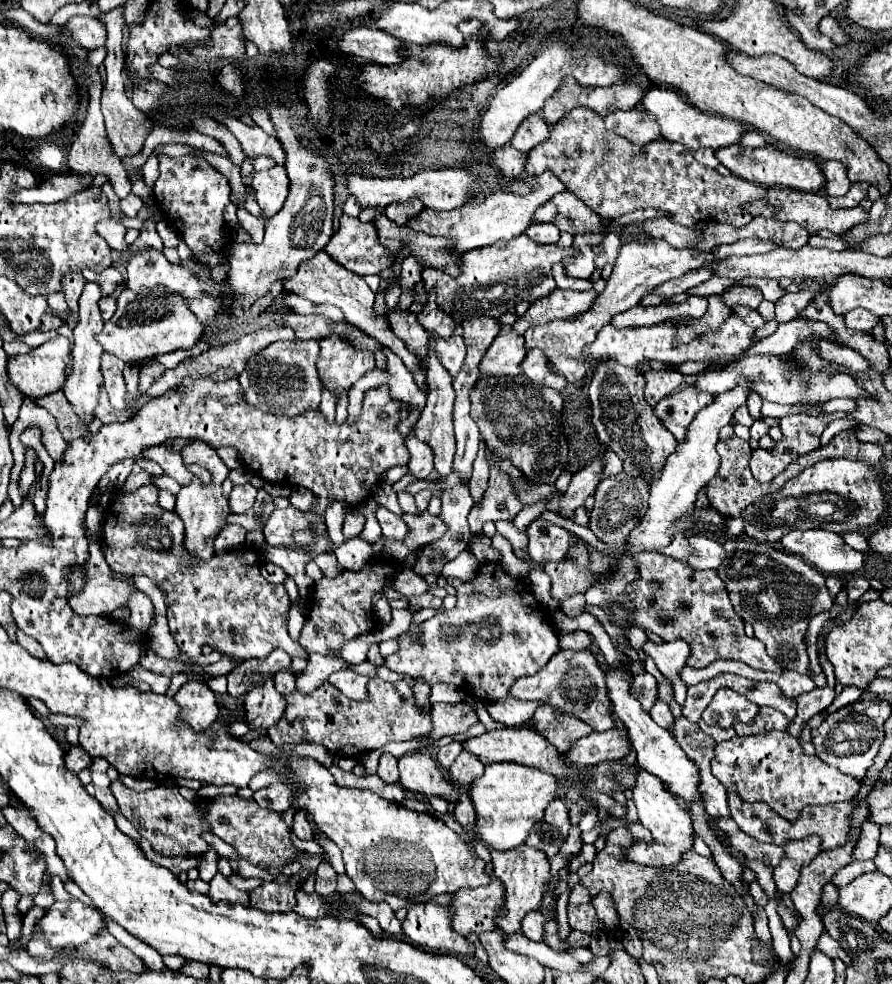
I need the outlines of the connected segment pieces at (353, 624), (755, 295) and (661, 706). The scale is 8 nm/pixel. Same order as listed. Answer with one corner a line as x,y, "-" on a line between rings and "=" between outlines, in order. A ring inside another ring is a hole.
368,563
360,573
346,571
334,579
324,577
322,581
318,581
310,595
312,611
308,611
308,621
304,623
298,643
308,653
330,655
332,651
338,651
344,641
374,631
376,617
372,609
372,597
382,591
390,599
400,599
400,593
396,593
392,587
392,575
394,569
390,569
388,565
=
736,286
728,289
721,294
722,300
730,310
736,305
744,305
756,310
763,301
762,293
759,289
752,286
=
656,699
656,705
650,709
650,717
664,729
670,731
670,725
672,725
672,709
668,703

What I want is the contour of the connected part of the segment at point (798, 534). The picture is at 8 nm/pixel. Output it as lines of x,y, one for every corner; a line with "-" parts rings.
792,529
780,539
782,547
798,555
802,561
810,563
822,573
854,573
864,567
866,555
850,549
840,535
822,529

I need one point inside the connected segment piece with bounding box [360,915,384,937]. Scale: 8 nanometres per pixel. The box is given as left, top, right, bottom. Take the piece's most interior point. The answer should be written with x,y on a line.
370,923

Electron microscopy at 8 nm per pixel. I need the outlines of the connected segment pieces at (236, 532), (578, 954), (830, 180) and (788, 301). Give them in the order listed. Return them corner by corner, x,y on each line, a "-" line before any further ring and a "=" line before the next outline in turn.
226,525
214,541
214,553
228,553
244,545
246,529
240,525
=
584,947
567,949
566,952
583,964
590,963
595,959
592,952
=
826,161
822,163
822,175
826,177
826,193
830,197
844,197
850,189
850,181
846,177
846,169
844,165
840,165
838,161
=
802,281
802,291
800,293
798,291
788,293
776,303
776,323
782,325
786,321
792,321
792,317
796,317
798,311
802,311
810,303
808,297
812,297
812,285

